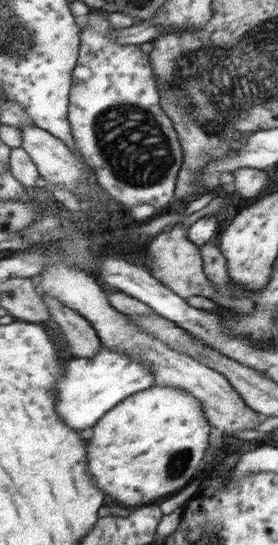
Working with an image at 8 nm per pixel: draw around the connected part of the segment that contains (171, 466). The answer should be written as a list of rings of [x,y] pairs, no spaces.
[[[155,384],[123,401],[108,415],[104,414],[104,419],[92,429],[92,475],[96,475],[96,483],[104,487],[104,493],[118,503],[146,506],[159,503],[194,481],[196,473],[204,467],[215,429],[201,401],[184,388]]]

